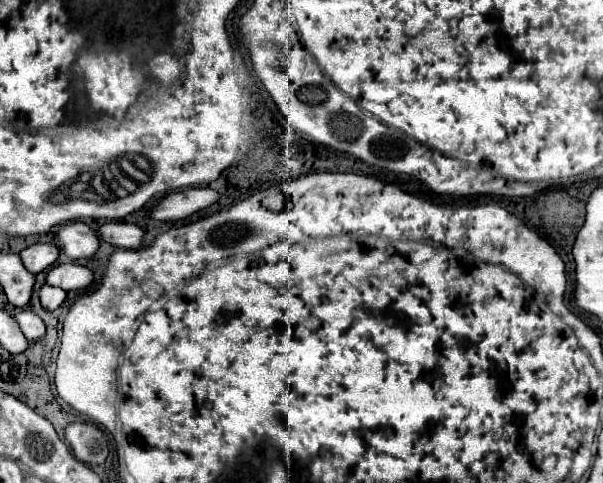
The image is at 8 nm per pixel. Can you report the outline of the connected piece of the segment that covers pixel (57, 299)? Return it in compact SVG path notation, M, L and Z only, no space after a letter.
M48 284L40 288L40 302L46 310L56 310L64 302L64 298L66 298L66 292L62 288L54 288Z

